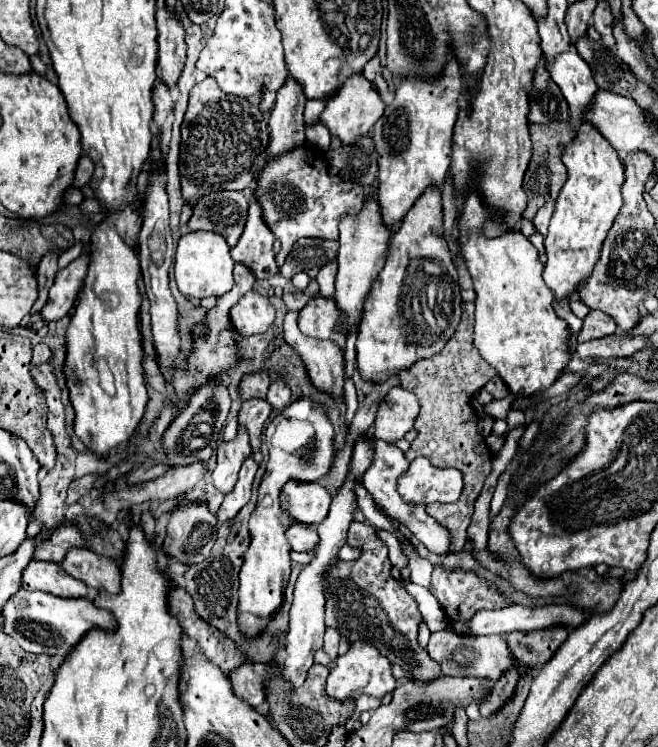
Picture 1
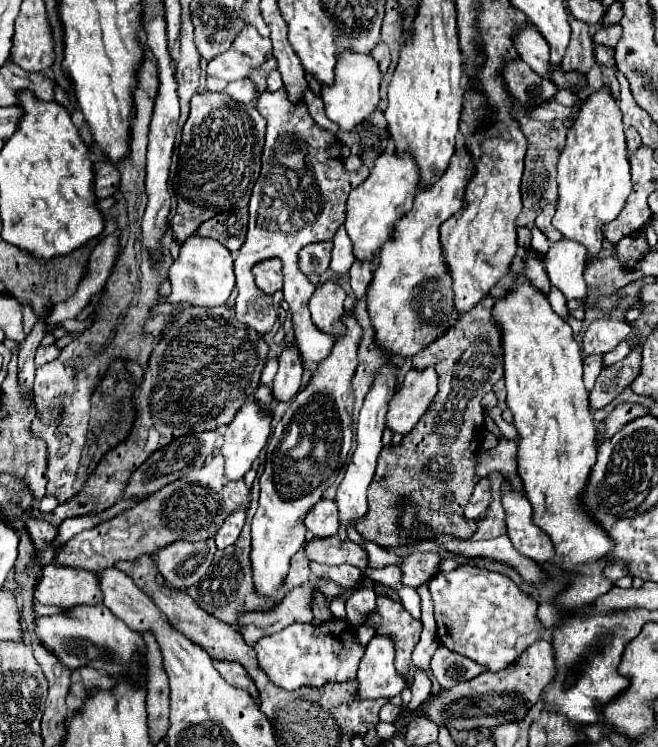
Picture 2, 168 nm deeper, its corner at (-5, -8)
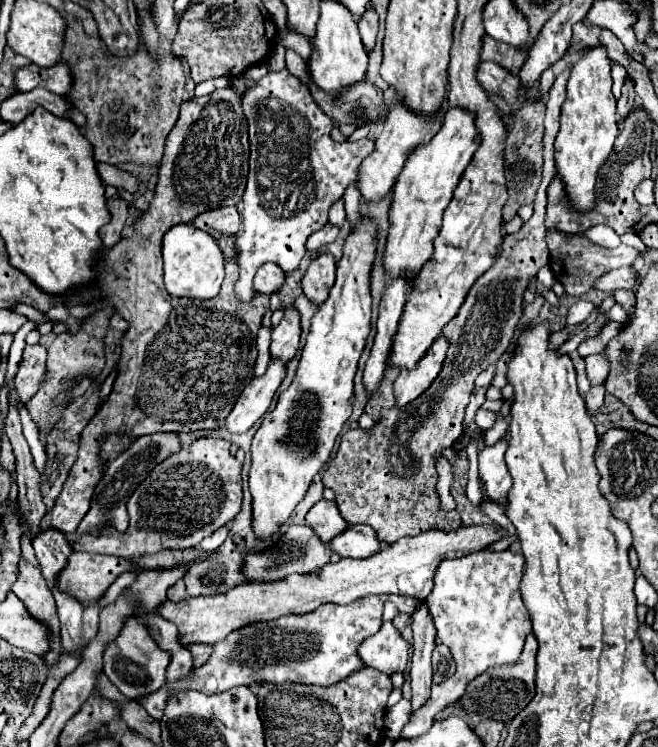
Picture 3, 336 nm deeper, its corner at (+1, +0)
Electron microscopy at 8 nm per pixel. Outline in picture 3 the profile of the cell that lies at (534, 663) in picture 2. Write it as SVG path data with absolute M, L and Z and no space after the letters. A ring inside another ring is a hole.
M530 633L526 637L526 645L522 649L522 655L512 665L502 667L490 667L486 673L472 679L466 687L464 697L460 699L460 707L464 711L472 711L482 715L484 719L494 719L502 723L510 723L534 697L534 677L536 677L536 653L538 653L538 641Z

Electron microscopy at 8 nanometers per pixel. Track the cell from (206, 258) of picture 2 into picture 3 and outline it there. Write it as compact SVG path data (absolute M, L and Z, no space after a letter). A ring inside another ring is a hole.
M174 225L162 241L164 257L164 285L172 297L192 297L192 299L212 299L218 295L224 279L224 253L218 249L216 239L196 229L194 225Z

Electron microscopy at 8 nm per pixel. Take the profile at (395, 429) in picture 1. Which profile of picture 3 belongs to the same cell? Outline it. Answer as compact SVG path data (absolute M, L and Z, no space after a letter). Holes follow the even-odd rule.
M438 337L434 345L424 353L424 357L416 363L416 369L402 369L394 381L394 397L396 407L404 407L406 403L420 397L432 381L438 377L442 361L446 357L446 339Z

